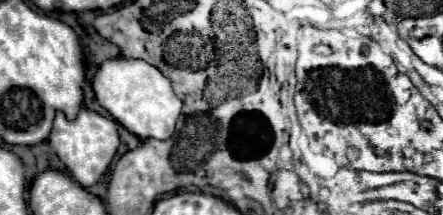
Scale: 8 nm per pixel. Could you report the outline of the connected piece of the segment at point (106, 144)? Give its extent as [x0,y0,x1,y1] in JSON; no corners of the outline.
[49,107,119,187]

